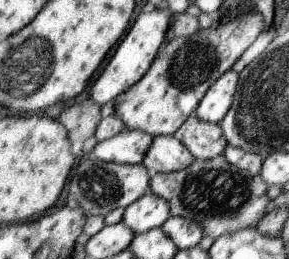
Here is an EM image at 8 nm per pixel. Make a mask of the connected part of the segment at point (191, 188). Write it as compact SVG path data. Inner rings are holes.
M224 155L203 161L195 159L187 169L168 174L156 173L150 178L155 195L170 205L171 216L191 219L201 225L204 235L217 239L220 235L245 228L258 227L258 221L271 206L267 183L260 175L251 175L230 164Z

